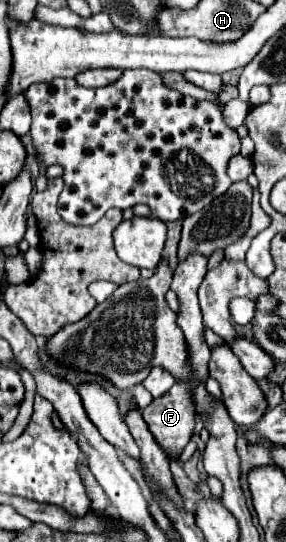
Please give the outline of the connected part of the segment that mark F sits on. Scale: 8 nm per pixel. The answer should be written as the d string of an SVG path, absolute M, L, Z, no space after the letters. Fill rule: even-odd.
M175 382L173 388L163 396L155 398L145 410L143 418L149 424L149 430L161 442L161 446L167 450L169 446L177 446L177 452L185 448L189 442L193 428L195 428L195 414L193 414L193 398L189 398L189 384L187 382Z

